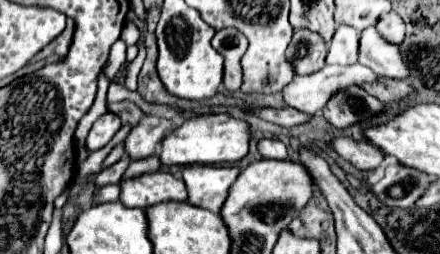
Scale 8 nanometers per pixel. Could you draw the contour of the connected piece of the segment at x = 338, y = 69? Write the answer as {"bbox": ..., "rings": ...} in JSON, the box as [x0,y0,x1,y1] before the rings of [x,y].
{"bbox":[282,63,376,115],"rings":[[[360,63],[348,67],[326,65],[322,67],[322,71],[316,71],[312,75],[296,75],[294,81],[282,89],[282,97],[288,107],[314,115],[326,105],[326,99],[330,99],[334,91],[374,79],[376,75]]]}

